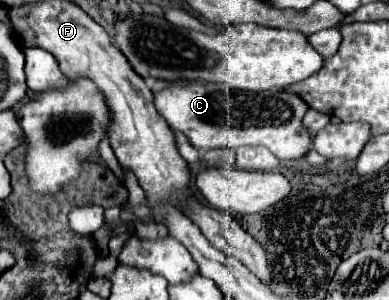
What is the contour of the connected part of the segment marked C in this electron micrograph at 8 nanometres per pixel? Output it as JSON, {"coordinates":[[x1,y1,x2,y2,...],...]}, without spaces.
{"coordinates":[[170,84,154,96,156,110,166,118,174,132,182,132,188,142,204,152,214,148,266,146,280,160,302,158,310,150,308,130,302,126,302,116,308,106,292,94,280,90,242,92,224,84]]}

